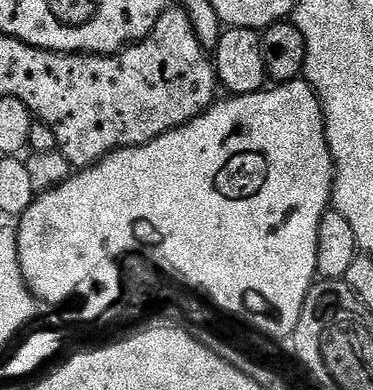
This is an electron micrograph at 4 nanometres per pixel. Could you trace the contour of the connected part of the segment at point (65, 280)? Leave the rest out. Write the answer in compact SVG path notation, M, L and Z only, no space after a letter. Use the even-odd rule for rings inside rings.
M303 79L276 83L271 87L265 87L259 93L225 96L225 101L217 100L202 115L169 133L163 133L161 137L155 137L150 143L117 149L95 165L73 172L72 176L56 188L41 192L23 217L19 218L16 234L22 273L37 302L44 304L45 301L48 305L63 306L69 299L80 295L87 285L100 291L111 290L114 283L114 266L111 260L132 245L148 245L150 251L158 255L160 264L175 267L176 273L184 273L187 281L196 281L200 286L214 291L220 305L228 305L228 309L233 309L235 313L244 313L244 317L256 321L256 325L260 325L260 329L268 329L268 333L288 333L288 329L296 325L296 313L300 313L304 289L308 289L312 269L318 263L318 227L322 223L322 215L328 212L332 203L336 164L332 162L332 152L324 126L324 107L316 90Z

